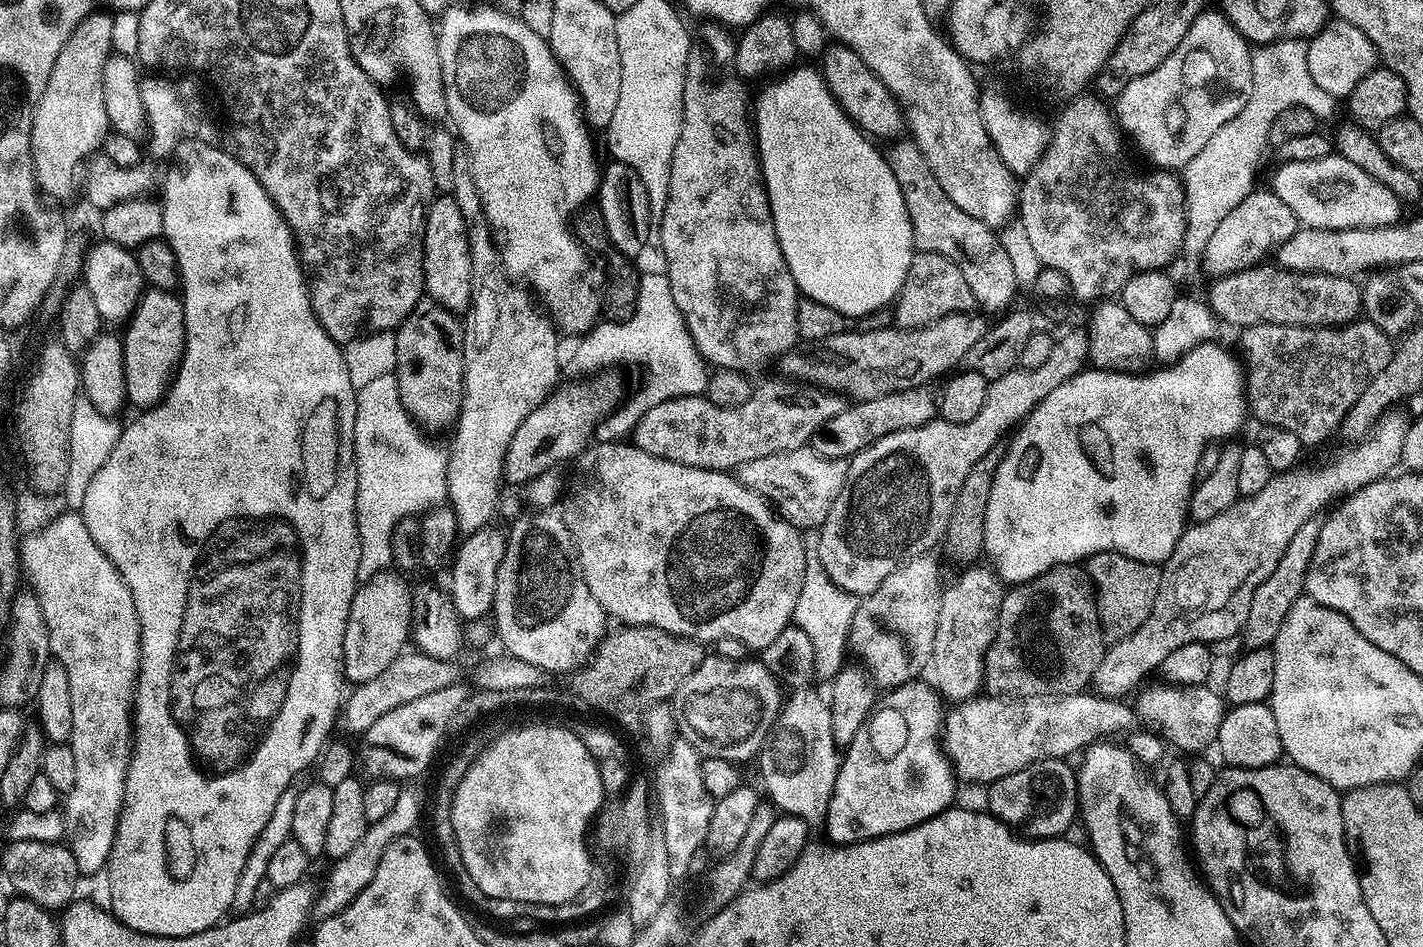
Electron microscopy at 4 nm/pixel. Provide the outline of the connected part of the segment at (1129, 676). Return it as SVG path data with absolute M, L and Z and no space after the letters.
M1375 436L1349 447L1352 449L1348 454L1330 468L1320 468L1317 472L1293 470L1273 475L1272 480L1266 482L1265 489L1237 500L1234 506L1230 506L1230 510L1222 510L1218 518L1202 520L1185 527L1178 546L1174 546L1174 554L1164 561L1160 569L1158 594L1154 598L1154 606L1150 606L1146 622L1142 622L1134 634L1115 641L1105 651L1094 677L1095 691L1109 698L1127 697L1127 692L1130 694L1139 689L1149 679L1147 676L1154 670L1156 672L1174 650L1190 643L1216 646L1219 640L1228 640L1239 632L1241 635L1248 623L1254 590L1258 590L1258 586L1262 586L1262 582L1274 574L1274 566L1278 566L1278 558L1286 554L1290 538L1302 530L1307 520L1319 517L1319 512L1331 500L1339 501L1358 489L1365 488L1370 482L1383 480L1393 471L1392 467L1401 463L1401 437Z

